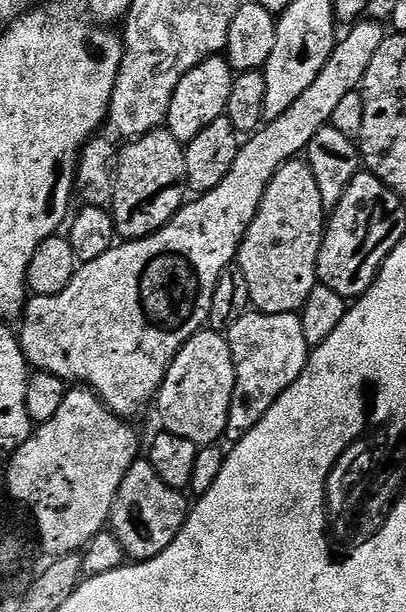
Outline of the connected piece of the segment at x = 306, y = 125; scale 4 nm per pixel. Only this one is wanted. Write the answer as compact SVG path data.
M367 19L359 20L357 23L349 26L348 30L350 30L350 34L348 34L343 41L341 38L341 40L335 44L328 63L324 63L324 71L320 71L320 75L316 75L315 81L312 82L312 87L308 87L304 91L304 95L300 95L300 99L296 99L296 103L292 103L292 107L288 107L288 111L284 111L284 115L280 115L271 121L266 121L261 128L249 134L249 136L241 142L238 154L236 155L236 163L232 163L232 171L228 171L228 175L224 175L224 179L220 179L220 183L216 187L212 187L212 191L195 196L193 198L195 201L187 200L182 208L175 213L169 223L163 225L161 229L150 234L150 236L139 237L136 241L123 240L121 243L115 244L114 248L109 249L104 255L100 255L100 259L92 259L91 261L79 264L77 268L75 268L74 278L68 283L68 287L64 287L64 291L60 291L51 297L31 296L29 300L25 302L24 312L20 317L22 329L19 328L17 330L17 335L19 341L22 342L22 350L24 351L27 362L29 362L35 370L61 377L62 380L67 383L85 382L89 388L98 394L99 399L103 401L111 413L123 419L134 419L134 416L145 407L146 400L148 400L149 397L151 400L151 398L157 394L158 386L162 384L167 367L174 362L175 355L182 350L184 343L188 343L188 339L192 339L192 335L196 335L199 329L203 328L203 326L209 322L210 312L212 311L212 295L214 294L216 283L220 279L220 275L232 264L235 258L237 258L238 247L242 243L242 237L246 234L248 227L254 221L256 211L264 199L264 191L268 187L268 183L272 183L276 171L280 171L280 167L286 161L293 161L299 155L305 154L313 135L324 125L330 124L332 111L336 111L336 106L344 99L344 95L355 92L355 90L361 86L364 75L368 71L368 63L372 63L372 55L376 55L380 43L384 39L381 23L366 20Z

